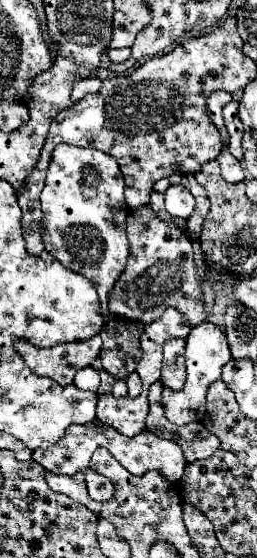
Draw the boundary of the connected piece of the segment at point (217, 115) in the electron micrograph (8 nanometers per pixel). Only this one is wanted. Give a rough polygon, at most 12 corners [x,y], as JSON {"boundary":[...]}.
{"boundary":[[226,91],[206,99],[206,113],[222,135],[222,149],[228,147],[228,133],[222,109],[232,101]]}

